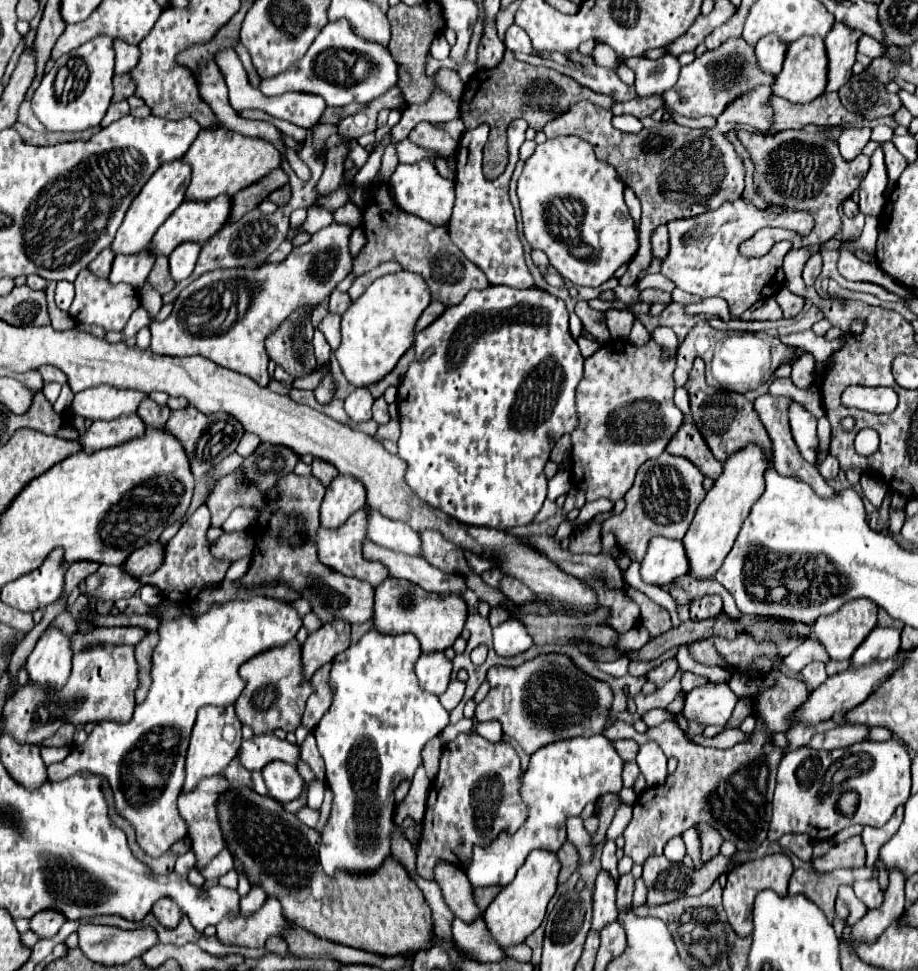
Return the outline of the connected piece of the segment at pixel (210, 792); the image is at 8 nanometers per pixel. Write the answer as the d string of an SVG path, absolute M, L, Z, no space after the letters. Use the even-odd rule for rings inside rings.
M216 774L216 776L210 776L210 778L202 778L194 790L190 792L184 792L180 798L178 798L178 810L180 810L180 816L186 820L188 824L188 838L192 842L192 850L196 854L196 868L202 868L206 866L226 844L222 840L222 830L220 830L220 824L218 824L218 796L222 792L226 792L226 788L230 786L230 782L226 780L224 774Z

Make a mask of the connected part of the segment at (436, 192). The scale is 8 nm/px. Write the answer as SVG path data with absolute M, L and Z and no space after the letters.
M422 160L416 164L398 164L396 172L390 178L390 192L394 196L394 204L404 212L410 212L434 226L448 228L452 208L454 208L454 182L444 180L430 160Z

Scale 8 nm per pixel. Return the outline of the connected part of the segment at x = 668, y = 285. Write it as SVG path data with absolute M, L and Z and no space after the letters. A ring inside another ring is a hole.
M646 274L636 286L640 290L646 290L646 288L660 288L660 290L666 290L666 292L674 290L674 284L666 276L662 276L662 274Z

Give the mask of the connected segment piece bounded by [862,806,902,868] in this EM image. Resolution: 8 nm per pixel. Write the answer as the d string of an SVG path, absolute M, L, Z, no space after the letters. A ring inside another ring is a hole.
M902 806L886 822L886 826L882 826L882 828L866 826L862 830L862 844L866 848L866 868L874 868L874 862L878 860L878 852L880 852L882 844L886 844L898 832L900 824L902 824Z

